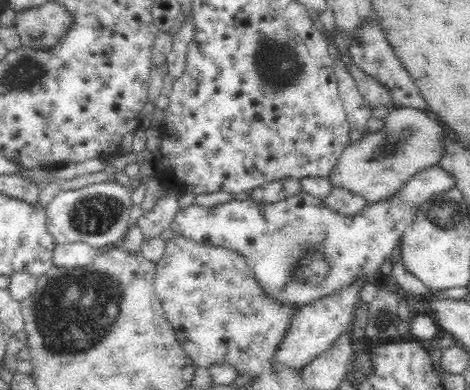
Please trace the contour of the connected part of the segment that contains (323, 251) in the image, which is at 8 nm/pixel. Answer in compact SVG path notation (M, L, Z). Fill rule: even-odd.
M433 165L415 173L395 195L367 204L363 212L355 216L333 213L325 207L324 198L313 197L301 191L275 203L255 203L247 199L225 202L212 209L205 209L193 203L180 209L170 229L174 235L189 237L193 241L212 247L227 247L237 252L246 260L257 284L269 298L281 304L291 304L298 309L306 303L331 295L341 287L347 287L351 281L357 281L357 277L368 279L379 275L380 264L385 263L385 258L398 247L399 239L417 218L421 205L434 195L453 187L454 179L440 167Z

